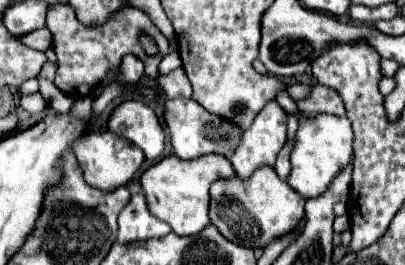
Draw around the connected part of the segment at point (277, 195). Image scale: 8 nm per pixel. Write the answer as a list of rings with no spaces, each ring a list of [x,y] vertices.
[[[260,167],[244,183],[238,177],[220,179],[210,187],[210,221],[236,245],[258,249],[268,247],[274,239],[292,233],[304,217],[306,199],[282,181],[272,167]]]

